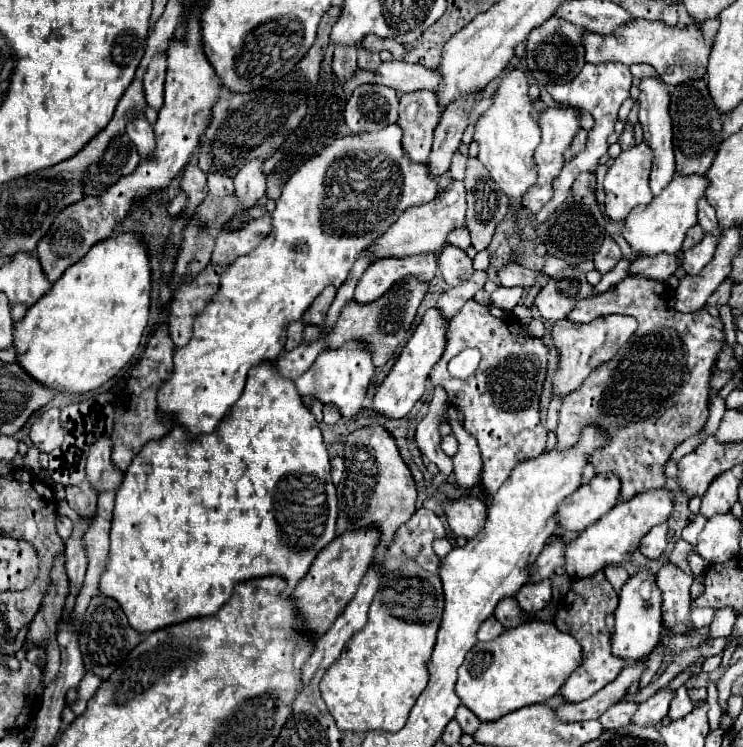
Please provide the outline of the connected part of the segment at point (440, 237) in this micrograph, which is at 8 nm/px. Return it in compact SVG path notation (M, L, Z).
M452 180L444 190L438 192L434 202L426 202L422 206L412 206L410 210L404 210L398 222L394 222L394 226L390 226L390 230L386 230L386 234L382 234L378 242L374 242L374 246L368 246L366 250L370 250L370 254L376 254L374 256L376 260L386 258L386 256L406 258L406 256L426 254L426 252L436 254L438 250L446 246L446 236L454 228L464 226L464 214L466 214L464 184L458 180Z

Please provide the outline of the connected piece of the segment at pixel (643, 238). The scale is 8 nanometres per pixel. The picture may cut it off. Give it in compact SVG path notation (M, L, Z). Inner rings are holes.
M674 176L674 180L646 206L634 206L626 216L622 236L638 256L656 256L656 254L678 254L682 250L682 240L686 230L698 222L698 200L708 188L706 176Z

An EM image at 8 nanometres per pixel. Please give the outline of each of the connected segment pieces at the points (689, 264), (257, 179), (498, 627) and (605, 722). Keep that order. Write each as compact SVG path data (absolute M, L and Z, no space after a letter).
M706 234L700 244L692 246L690 250L684 250L682 260L680 260L684 272L686 274L698 274L714 258L716 244L718 244L718 238L714 234Z
M260 158L252 160L246 166L242 166L238 176L234 178L238 200L242 202L242 206L246 206L246 210L256 206L260 202L260 198L264 196L266 178L262 174L262 164L264 164L264 160L260 160Z
M490 616L490 618L486 618L486 622L482 622L482 626L478 630L478 640L482 640L482 642L492 640L502 632L504 632L504 626L494 616Z
M618 702L618 704L610 706L600 716L600 722L602 722L602 726L606 730L616 730L616 728L628 726L632 722L632 716L634 716L636 710L638 710L638 704L636 702Z

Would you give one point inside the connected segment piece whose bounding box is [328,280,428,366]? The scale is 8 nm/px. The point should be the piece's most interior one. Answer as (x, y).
(383, 324)

